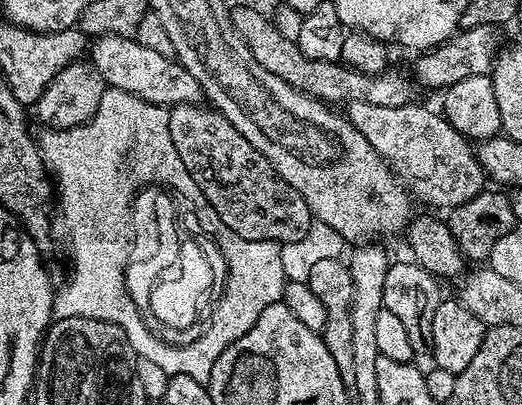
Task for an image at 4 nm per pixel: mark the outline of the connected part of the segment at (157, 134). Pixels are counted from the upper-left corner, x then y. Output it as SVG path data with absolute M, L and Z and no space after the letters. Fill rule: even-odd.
M107 86L100 97L100 109L92 119L84 125L73 127L67 131L53 129L43 130L37 136L38 149L42 153L42 164L56 188L56 219L62 222L62 231L66 234L66 243L70 246L70 280L57 292L54 300L54 319L68 317L88 317L108 321L116 325L124 333L137 357L148 357L148 361L160 365L169 375L193 377L194 380L209 384L212 365L216 365L216 357L232 345L252 325L256 325L256 317L268 309L268 305L279 302L287 285L284 264L281 261L281 246L268 241L252 241L232 233L224 221L210 207L210 203L200 193L196 181L184 169L184 161L180 161L180 153L176 153L176 145L172 145L172 133L168 129L170 113L167 108L157 107L148 101L141 100L132 93L122 92L118 88ZM142 179L162 179L162 183L174 183L182 195L190 195L194 199L194 213L206 215L206 231L213 243L222 243L220 253L222 268L218 270L223 288L222 299L230 291L230 283L234 283L234 311L136 311L131 306L126 292L122 291L122 255L126 255L126 199L130 199L130 191L134 191L134 183L142 183Z

